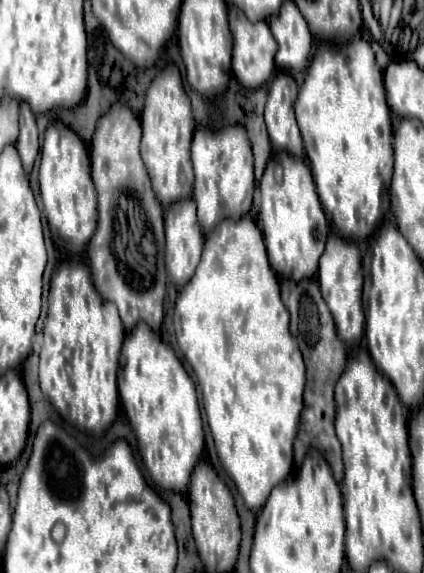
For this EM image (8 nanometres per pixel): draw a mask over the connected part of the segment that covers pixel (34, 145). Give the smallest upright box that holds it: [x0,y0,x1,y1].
[16,102,38,176]

